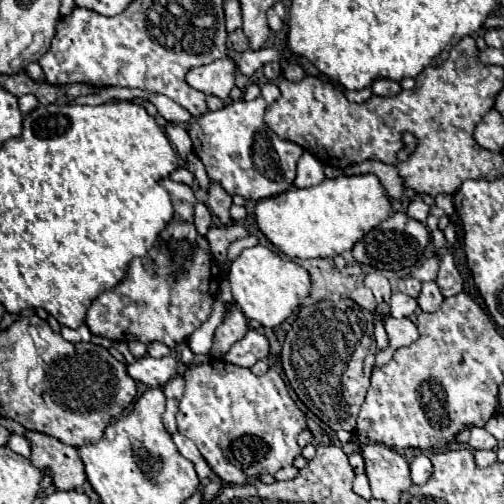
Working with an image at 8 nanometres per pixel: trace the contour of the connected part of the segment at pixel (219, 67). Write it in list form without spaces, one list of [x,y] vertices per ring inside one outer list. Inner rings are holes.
[[[221,58],[207,66],[191,68],[187,72],[187,84],[207,96],[215,94],[217,98],[227,100],[235,86],[235,62],[231,58]]]

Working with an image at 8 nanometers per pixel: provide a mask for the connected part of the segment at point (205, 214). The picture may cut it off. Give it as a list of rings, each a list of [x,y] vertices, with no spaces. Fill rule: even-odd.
[[[197,202],[195,204],[195,228],[201,236],[205,236],[209,226],[211,226],[211,212],[203,202]]]

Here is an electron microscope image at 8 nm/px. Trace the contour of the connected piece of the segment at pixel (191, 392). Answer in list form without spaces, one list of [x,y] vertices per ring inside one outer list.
[[[211,360],[183,370],[185,392],[179,400],[179,434],[197,444],[211,470],[229,484],[255,484],[261,474],[291,466],[301,454],[297,436],[307,428],[303,412],[275,370],[255,376],[249,368]]]

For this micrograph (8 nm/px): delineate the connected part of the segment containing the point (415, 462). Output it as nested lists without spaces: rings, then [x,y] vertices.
[[[419,452],[415,454],[415,458],[411,460],[411,482],[413,484],[425,484],[433,474],[433,466],[427,458],[427,454]]]

